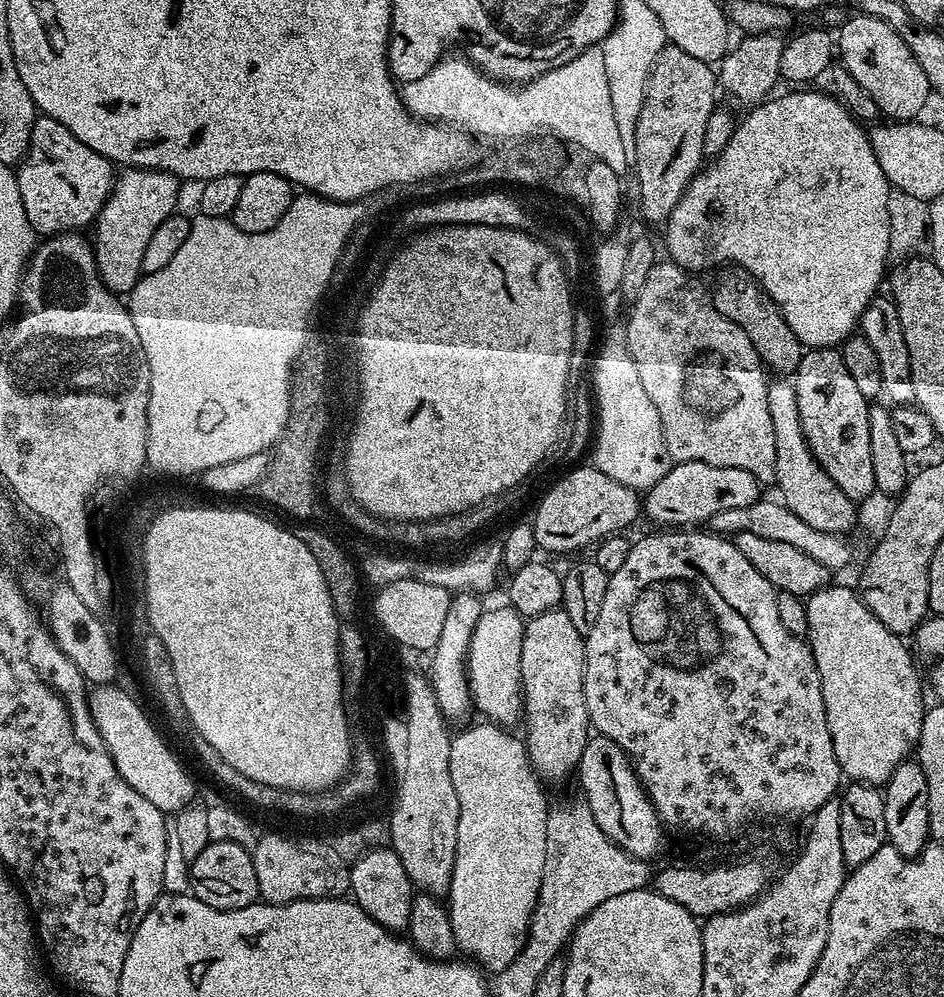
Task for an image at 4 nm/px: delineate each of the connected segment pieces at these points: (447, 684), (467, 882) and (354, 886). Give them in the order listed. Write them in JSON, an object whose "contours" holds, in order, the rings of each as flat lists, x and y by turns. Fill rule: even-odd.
{"contours":[[[457,592,452,596,450,606,446,610,446,618,442,622,442,634,438,634,432,656,432,672,430,671,430,686,436,695,440,714,445,721,464,720,468,711,473,711,472,691,468,685,466,657,470,650,470,638,474,634,474,626,480,621,482,605,481,597,474,592]],[[479,723,473,728,466,729,465,732,455,733,450,742,450,778,454,782,454,794,458,794,458,846,454,854,454,870,450,886,446,893,446,907,454,930,457,949,461,953,465,952,463,955,475,961,481,969,495,974,506,970,506,966,510,966,510,962,514,962,514,958,518,958,518,954,524,949,524,944,528,940,530,918,534,914,534,906,538,902,542,870,546,866,546,818,550,811,550,803,548,804,547,798,544,797,543,786,545,787,545,785,542,783,541,777,536,775,536,769,532,767,527,743,519,735,517,735,518,737,511,736,508,733,511,731,505,730,499,724]],[[372,846,359,858,351,861,348,873,351,899,362,911,370,914,374,922,397,934,403,933,410,922,410,906,414,895,414,885,402,866,402,858,391,846]]]}

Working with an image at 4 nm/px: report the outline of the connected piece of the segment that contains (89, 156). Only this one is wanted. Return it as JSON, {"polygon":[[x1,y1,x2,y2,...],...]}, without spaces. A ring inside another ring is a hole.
{"polygon":[[40,114,30,130,28,152,15,169,18,190,22,194,22,206,26,206,26,218,30,218,33,232,41,237,59,236,61,232,80,232,84,227,95,225,96,216,104,208,106,198,112,192,114,165,112,161,90,150,86,142,78,142,62,122]]}

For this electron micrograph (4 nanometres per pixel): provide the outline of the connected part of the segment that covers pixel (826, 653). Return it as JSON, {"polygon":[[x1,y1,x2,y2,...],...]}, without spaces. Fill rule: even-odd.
{"polygon":[[829,586,807,597,806,622,807,639,822,682,822,702,826,706,826,722,834,742,834,758,838,758,840,771,849,781,883,786,898,765,909,759,911,752,908,751,911,748,913,751,920,739,926,703,920,689,922,676,916,673,917,661,909,645,907,648,901,637,886,630,886,626,882,626,864,605,863,599,848,588]]}

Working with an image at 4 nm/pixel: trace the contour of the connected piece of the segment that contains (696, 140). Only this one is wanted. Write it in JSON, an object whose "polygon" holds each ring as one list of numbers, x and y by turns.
{"polygon":[[670,43,665,44,657,54,645,84,644,101,638,116,637,130,634,131,637,154,634,173,637,180,636,188,640,191,640,212,652,224,660,226,667,221,669,212,684,193,688,181,702,167,702,161,705,159,706,122,718,107,716,92,718,93,718,76,713,65,693,58,691,54,686,54,686,50]]}

